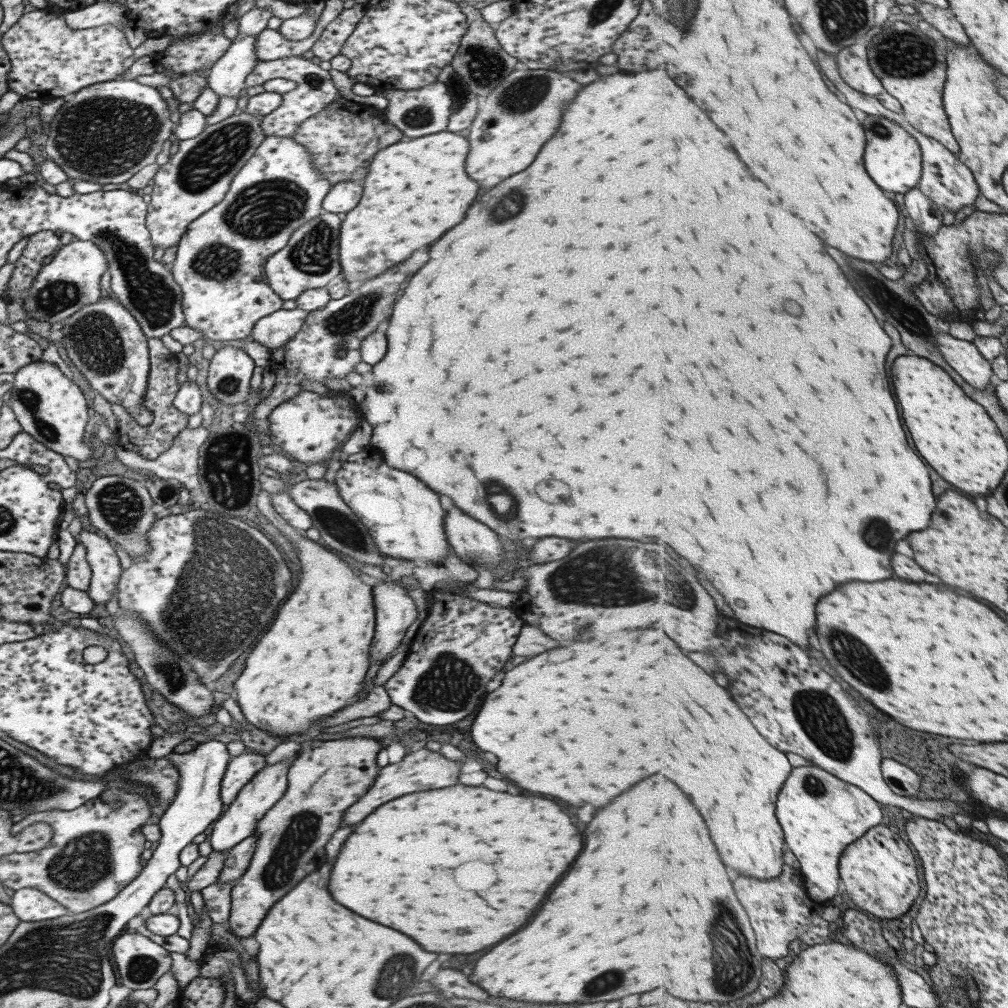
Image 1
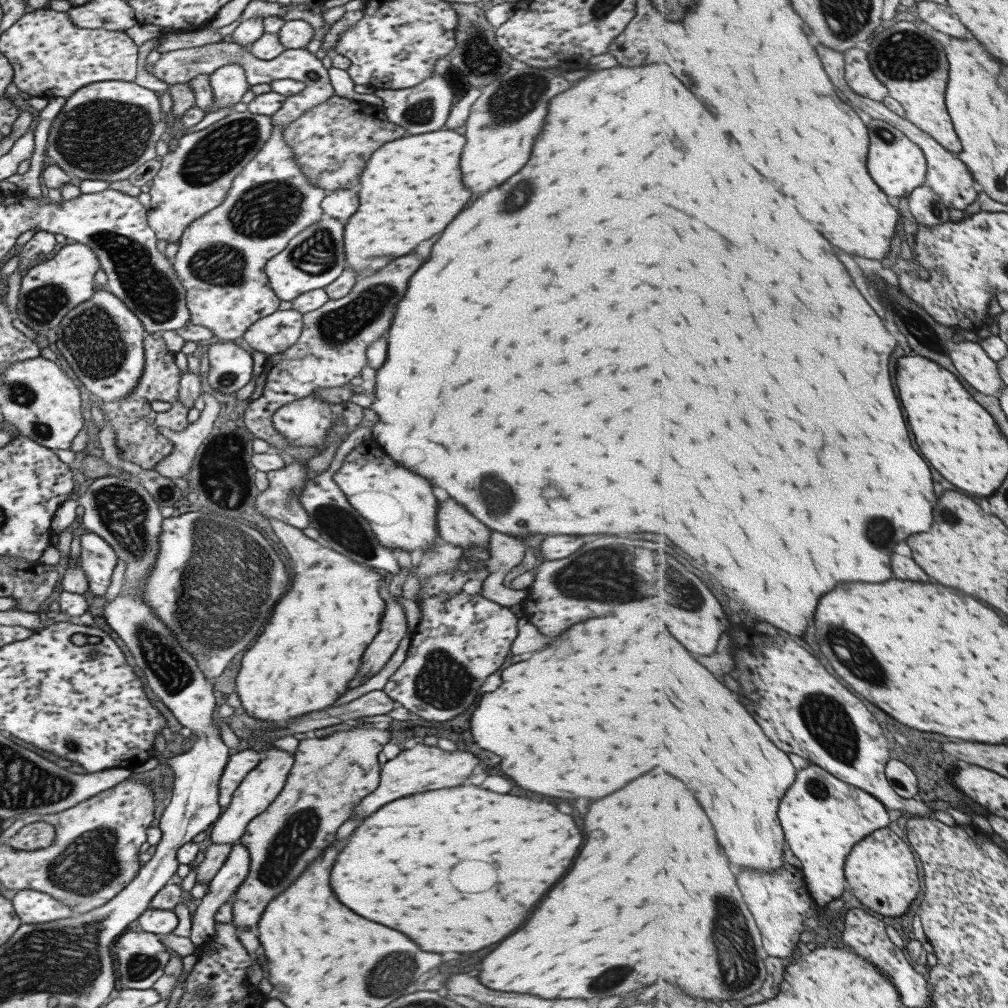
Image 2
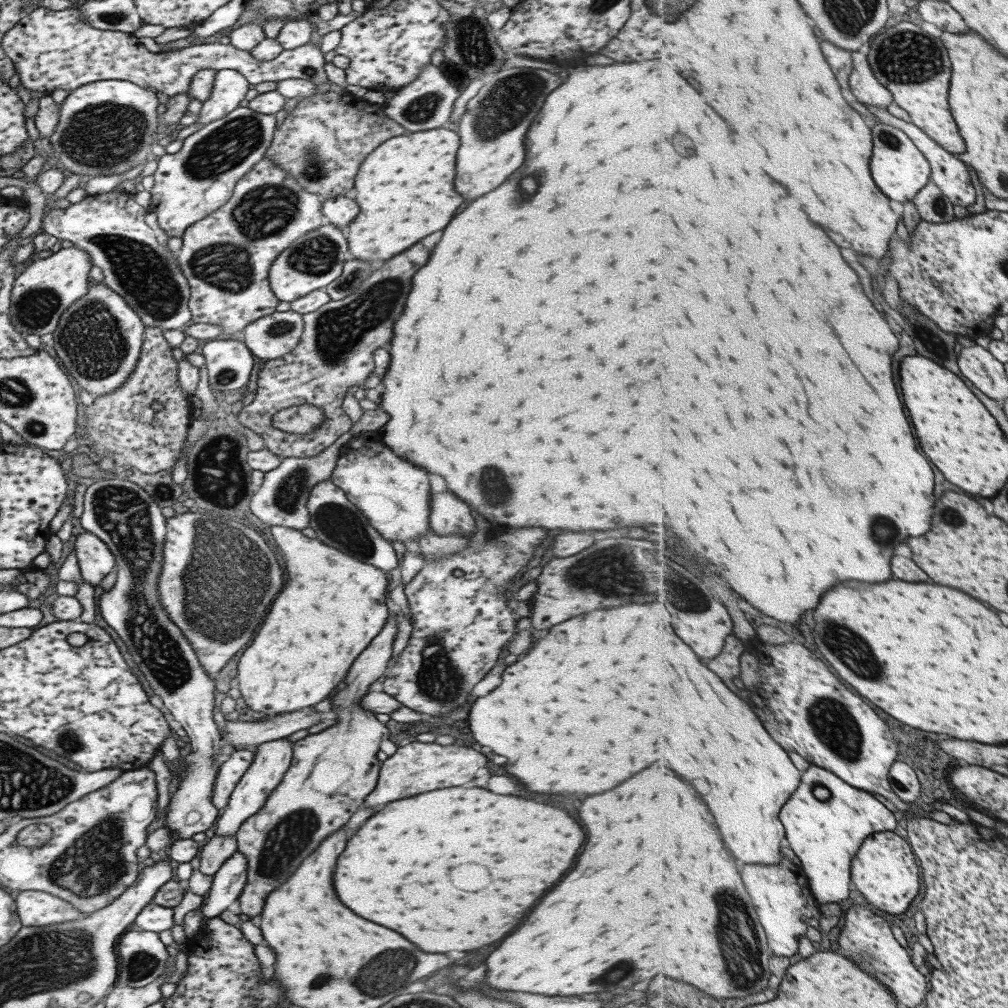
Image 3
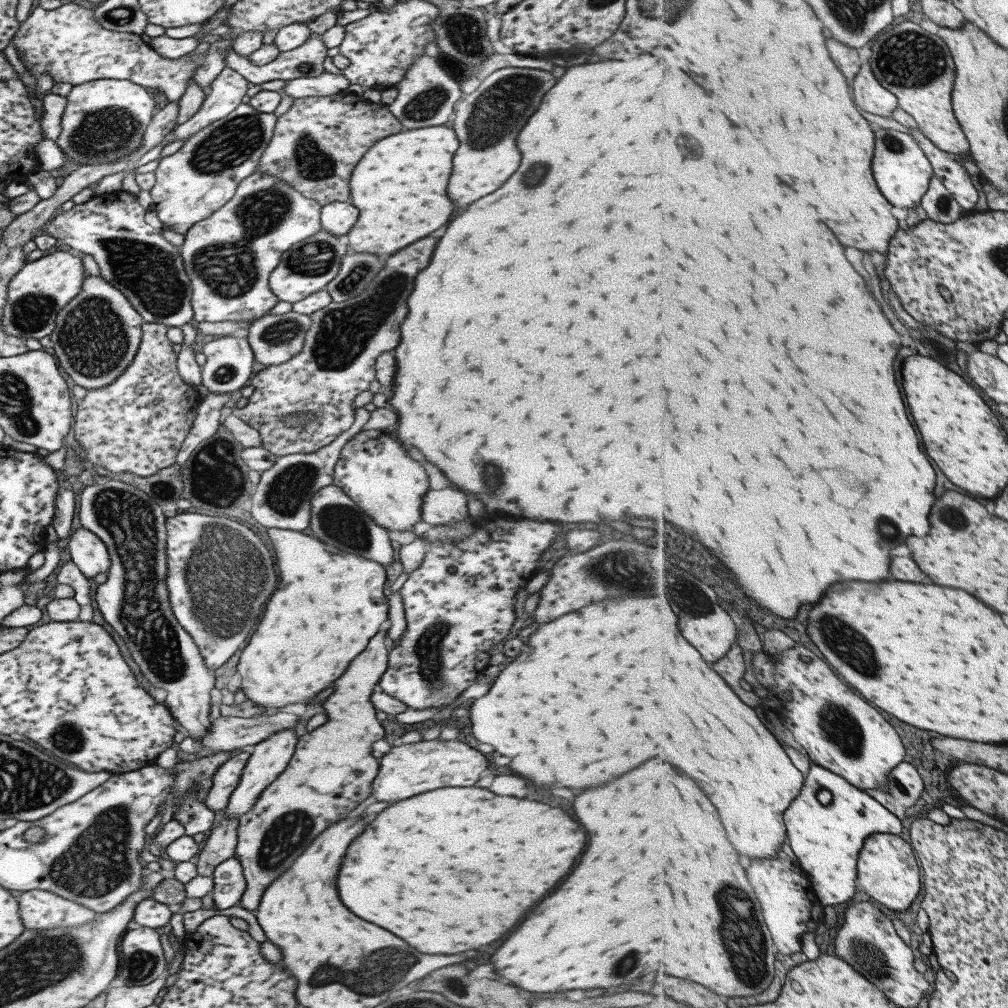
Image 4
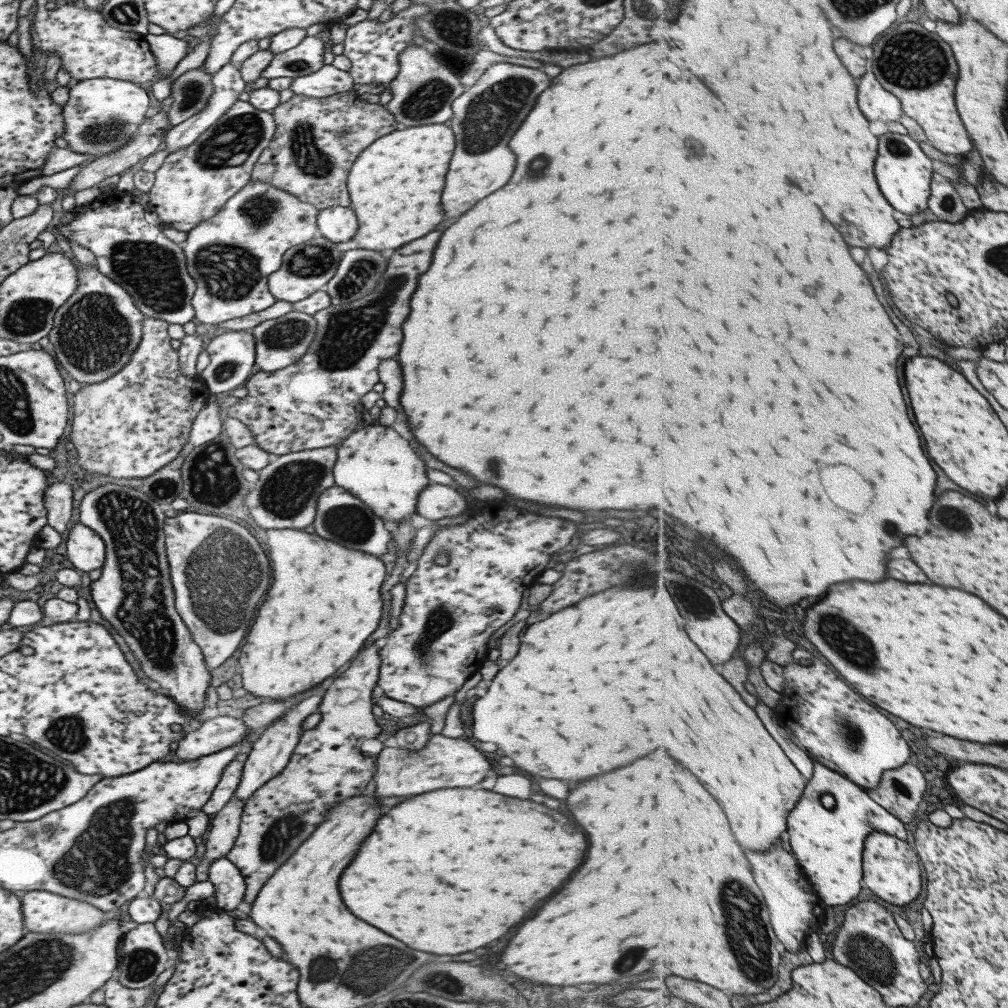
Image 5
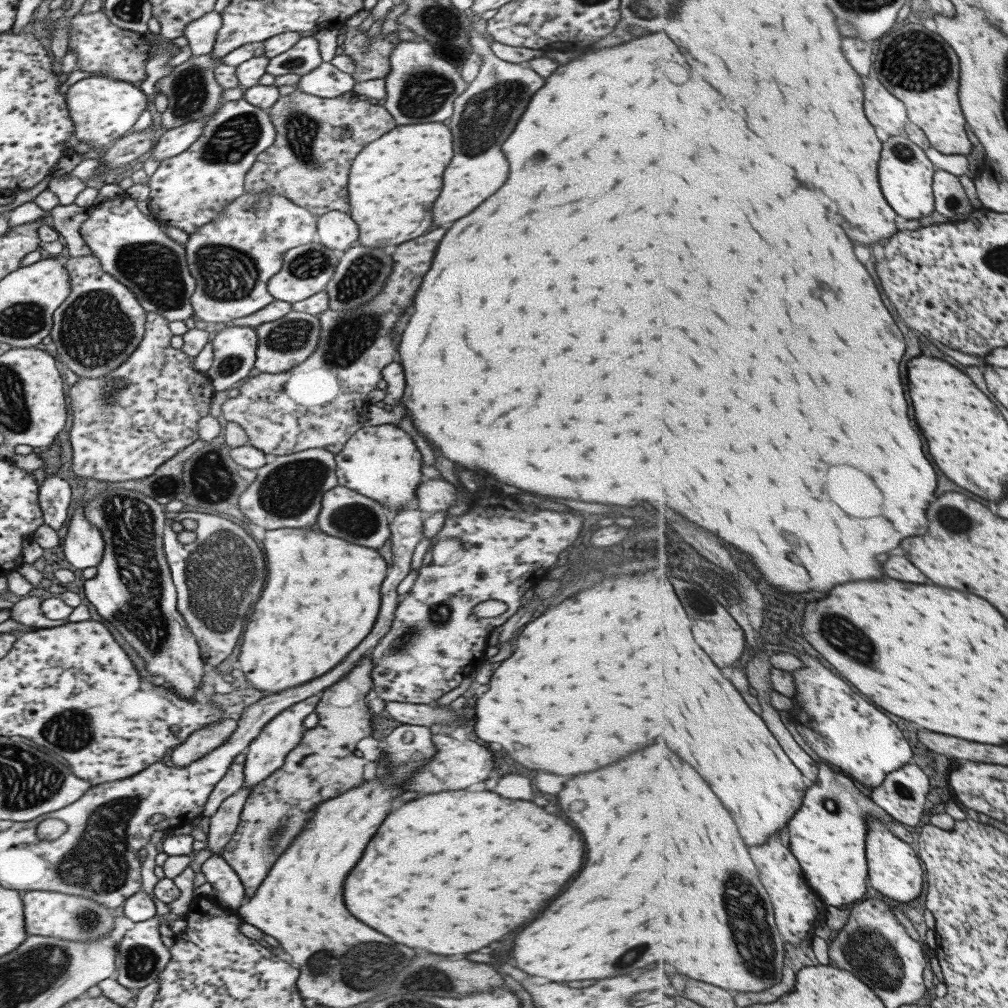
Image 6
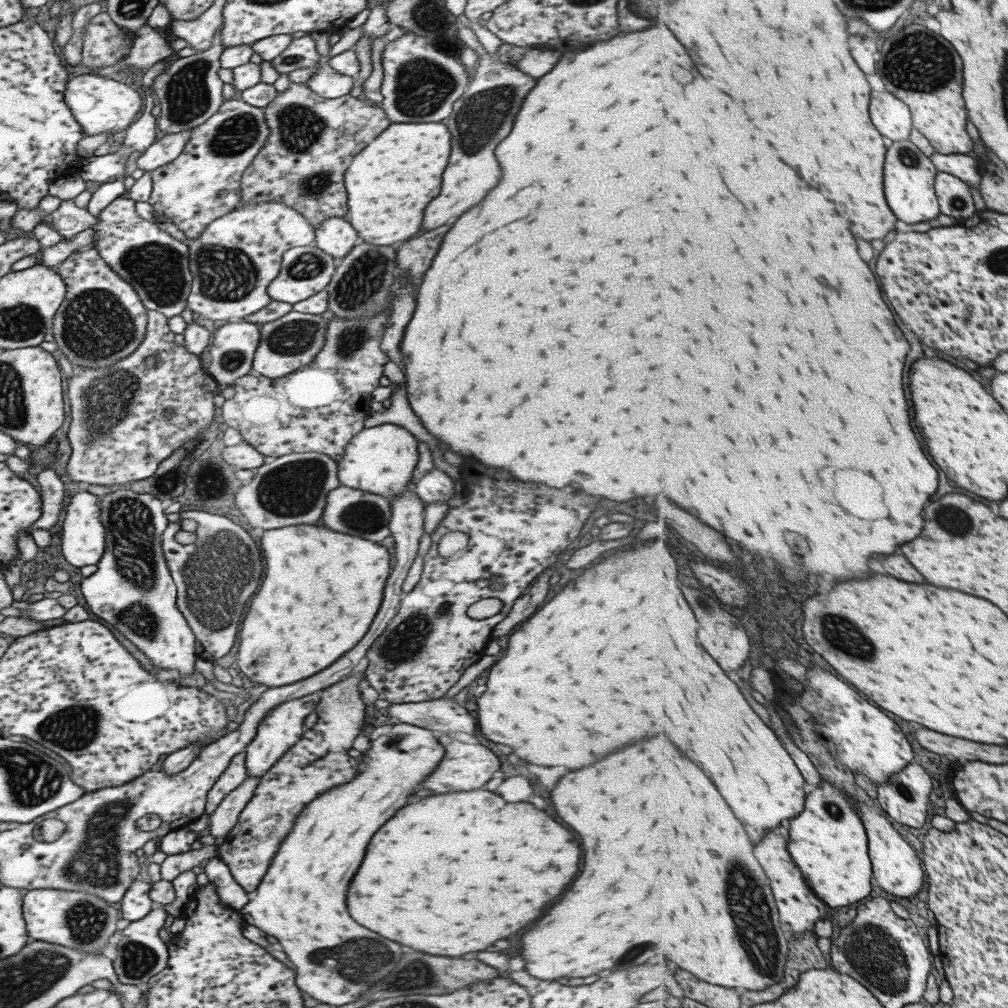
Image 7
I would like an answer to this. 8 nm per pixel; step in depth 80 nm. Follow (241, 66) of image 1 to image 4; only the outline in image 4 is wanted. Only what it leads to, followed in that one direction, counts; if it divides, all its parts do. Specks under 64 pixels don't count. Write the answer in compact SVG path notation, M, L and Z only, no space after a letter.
M223 70L210 82L199 110L173 128L173 141L185 142L205 126L227 116L241 102L248 86L249 82L239 73Z

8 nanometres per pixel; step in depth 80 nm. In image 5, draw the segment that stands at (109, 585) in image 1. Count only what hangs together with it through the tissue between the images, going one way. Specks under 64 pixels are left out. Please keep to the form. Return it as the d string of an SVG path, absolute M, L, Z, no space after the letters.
M77 521L66 535L65 556L75 570L89 572L100 568L104 561L104 542L94 530Z

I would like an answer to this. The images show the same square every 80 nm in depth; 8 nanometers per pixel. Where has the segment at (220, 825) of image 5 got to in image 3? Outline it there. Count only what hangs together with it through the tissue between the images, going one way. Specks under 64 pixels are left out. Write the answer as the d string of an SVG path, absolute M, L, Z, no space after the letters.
M213 835L198 852L199 872L212 876L219 866L236 851L236 838Z

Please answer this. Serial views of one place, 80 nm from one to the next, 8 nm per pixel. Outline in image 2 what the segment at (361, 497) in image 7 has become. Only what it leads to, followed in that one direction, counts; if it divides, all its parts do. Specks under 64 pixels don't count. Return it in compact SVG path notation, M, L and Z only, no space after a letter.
M365 426L349 432L347 437L339 442L329 466L305 483L300 494L300 503L308 514L310 527L317 530L319 533L318 540L327 548L333 548L335 552L341 552L343 556L349 556L351 560L357 560L359 564L381 568L381 570L396 574L399 567L397 567L397 562L393 559L391 550L386 549L377 542L368 522L347 502L346 496L332 479L333 474L341 466L343 458L352 449L354 450L355 446L369 439L371 434L371 429L365 428Z

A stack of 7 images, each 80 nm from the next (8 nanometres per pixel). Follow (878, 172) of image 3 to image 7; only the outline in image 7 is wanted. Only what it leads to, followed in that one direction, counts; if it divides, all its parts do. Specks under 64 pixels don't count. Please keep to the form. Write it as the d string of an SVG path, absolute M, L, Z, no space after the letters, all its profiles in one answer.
M912 141L892 142L885 161L885 192L889 206L897 218L907 224L933 220L941 214L940 200L936 193L938 168Z

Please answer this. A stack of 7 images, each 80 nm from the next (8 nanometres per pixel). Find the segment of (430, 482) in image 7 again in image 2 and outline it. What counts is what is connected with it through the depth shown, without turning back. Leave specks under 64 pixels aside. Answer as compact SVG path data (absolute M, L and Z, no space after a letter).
M451 497L438 502L435 524L438 536L445 542L460 546L463 550L472 546L488 550L491 529Z

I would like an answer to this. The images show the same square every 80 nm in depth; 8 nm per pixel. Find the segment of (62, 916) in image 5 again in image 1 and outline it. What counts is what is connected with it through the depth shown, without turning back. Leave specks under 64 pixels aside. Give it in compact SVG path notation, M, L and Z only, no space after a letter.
M20 888L10 897L12 912L23 922L51 920L69 914L65 907L36 888Z

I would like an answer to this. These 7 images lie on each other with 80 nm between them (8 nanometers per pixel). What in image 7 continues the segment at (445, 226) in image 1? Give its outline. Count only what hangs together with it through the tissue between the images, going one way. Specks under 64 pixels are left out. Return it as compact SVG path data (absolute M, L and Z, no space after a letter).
M444 122L411 124L391 123L379 136L373 138L357 156L353 156L345 170L343 184L347 190L347 222L355 228L363 242L373 246L390 246L393 242L411 238L421 228L421 214L427 202L437 196L441 184L441 172L447 164L449 132Z

